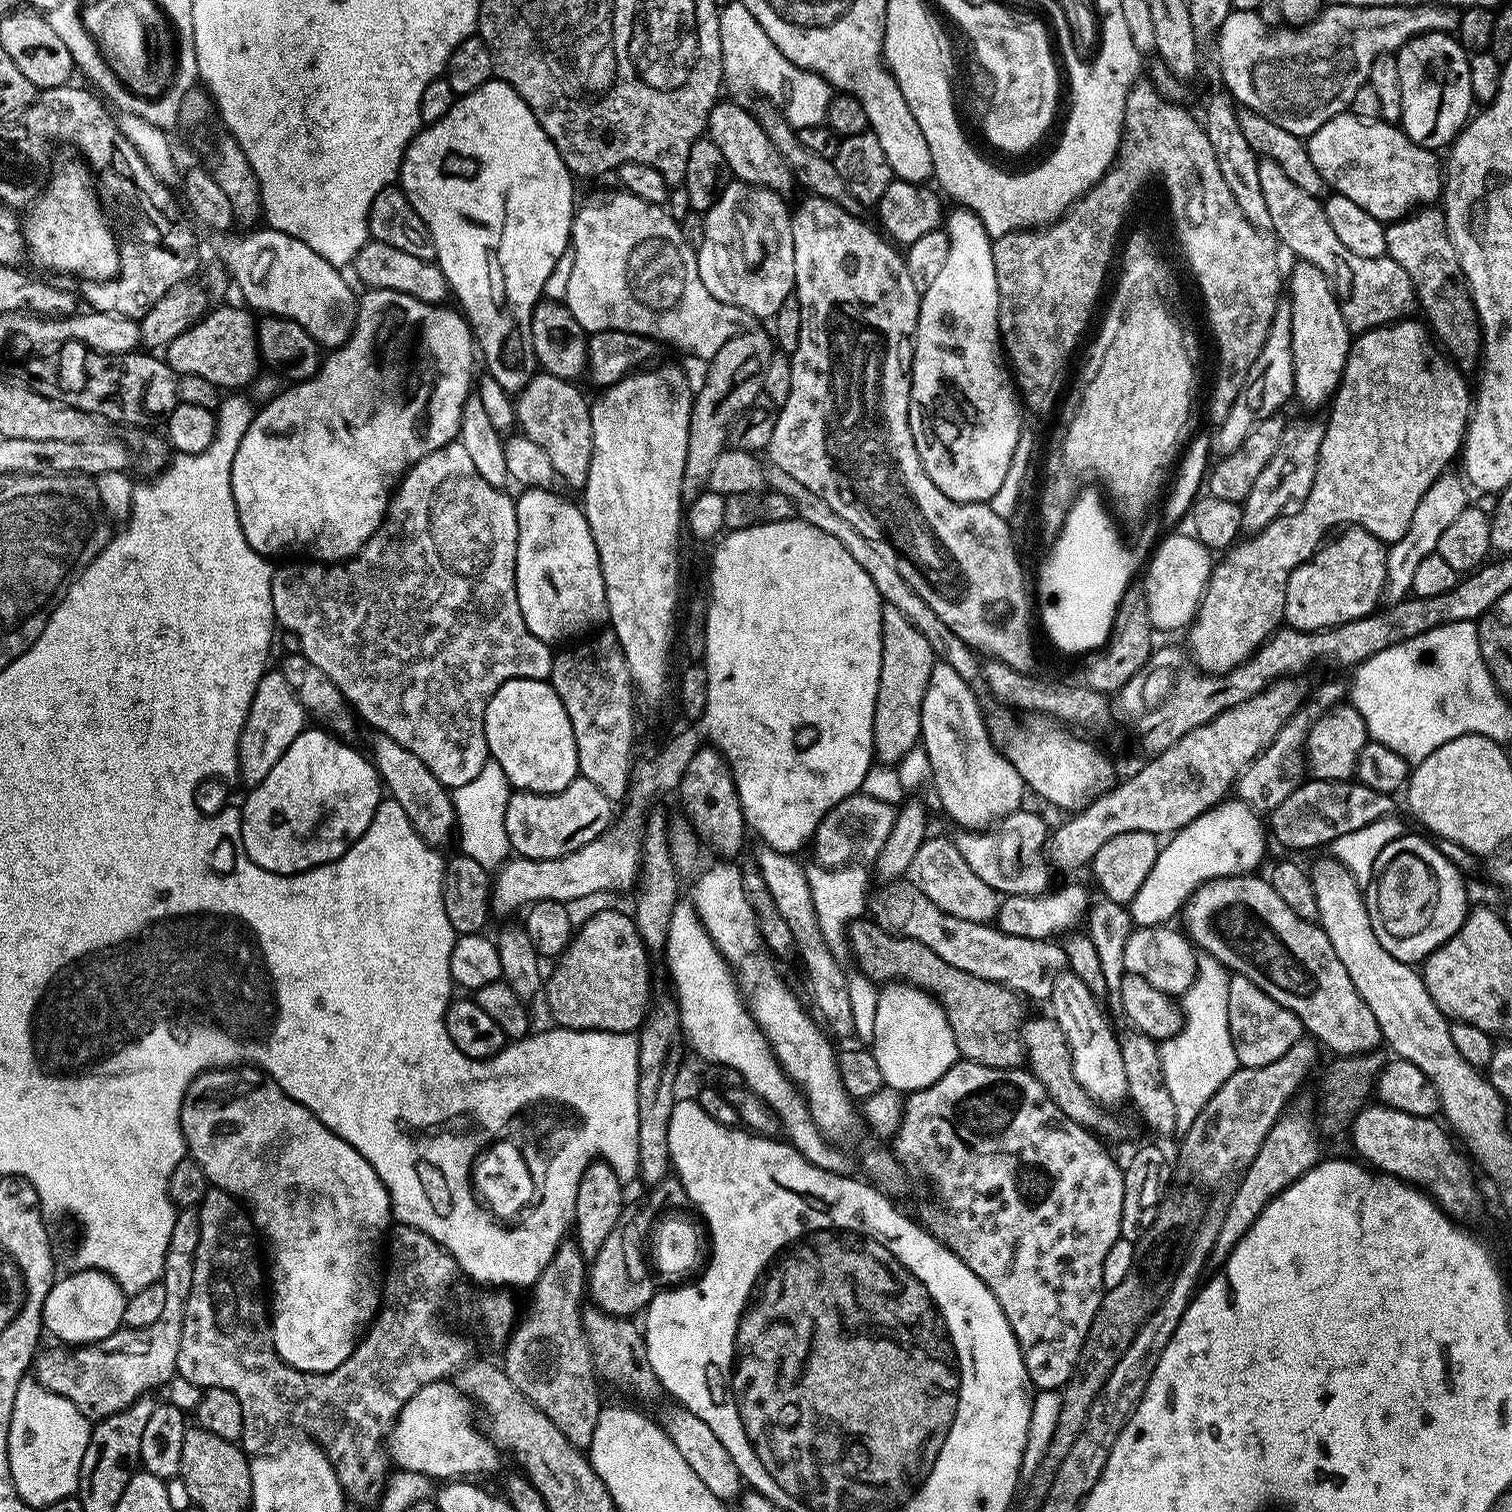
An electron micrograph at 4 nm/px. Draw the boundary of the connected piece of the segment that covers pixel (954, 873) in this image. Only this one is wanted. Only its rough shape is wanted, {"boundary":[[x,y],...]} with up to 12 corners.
{"boundary":[[927,837],[905,879],[946,914],[991,923],[1001,895],[951,837]]}

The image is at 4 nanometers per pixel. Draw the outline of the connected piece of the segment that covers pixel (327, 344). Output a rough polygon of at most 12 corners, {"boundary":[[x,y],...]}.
{"boundary":[[267,226],[224,248],[243,303],[325,349],[357,293],[306,242]]}

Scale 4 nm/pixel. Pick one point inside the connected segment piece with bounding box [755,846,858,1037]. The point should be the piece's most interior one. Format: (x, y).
(787, 880)

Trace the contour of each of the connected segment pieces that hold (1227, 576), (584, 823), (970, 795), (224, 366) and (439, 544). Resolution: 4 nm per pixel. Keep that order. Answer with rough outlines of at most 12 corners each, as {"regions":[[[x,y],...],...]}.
{"regions":[[[1405,318],[1353,339],[1295,510],[1213,563],[1186,651],[1245,664],[1331,528],[1400,540],[1474,396]],[[577,778],[516,790],[506,834],[517,857],[560,858],[613,823],[614,802]],[[938,662],[922,698],[931,787],[964,830],[1025,802],[973,685]],[[213,307],[163,349],[181,377],[249,387],[260,367],[247,307]],[[466,446],[355,556],[272,573],[277,625],[449,790],[553,649],[515,499]]]}

